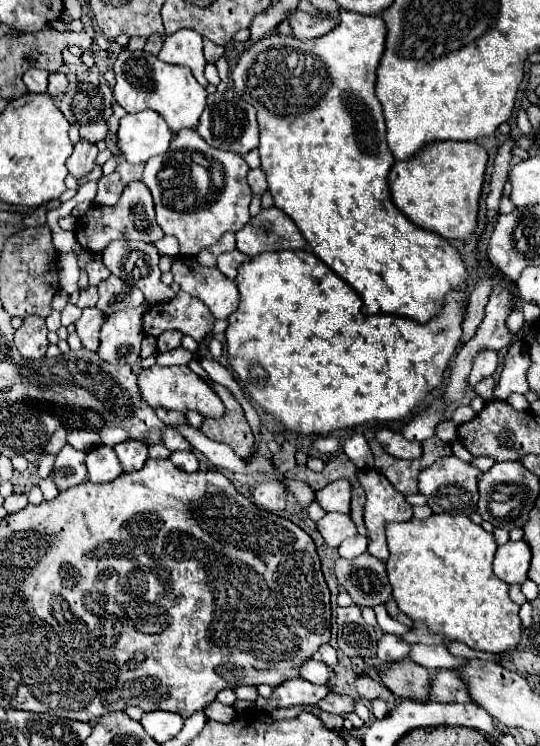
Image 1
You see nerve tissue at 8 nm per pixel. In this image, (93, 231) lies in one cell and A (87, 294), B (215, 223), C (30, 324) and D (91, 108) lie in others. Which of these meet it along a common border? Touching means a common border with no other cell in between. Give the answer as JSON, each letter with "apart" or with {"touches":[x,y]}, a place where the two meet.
{"A":"apart","B":{"touches":[153,206]},"C":"apart","D":"apart"}

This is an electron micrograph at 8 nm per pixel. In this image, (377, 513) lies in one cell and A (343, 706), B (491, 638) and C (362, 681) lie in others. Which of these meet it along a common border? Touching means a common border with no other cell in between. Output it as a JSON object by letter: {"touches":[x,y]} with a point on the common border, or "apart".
{"A":"apart","B":{"touches":[385,534]},"C":"apart"}

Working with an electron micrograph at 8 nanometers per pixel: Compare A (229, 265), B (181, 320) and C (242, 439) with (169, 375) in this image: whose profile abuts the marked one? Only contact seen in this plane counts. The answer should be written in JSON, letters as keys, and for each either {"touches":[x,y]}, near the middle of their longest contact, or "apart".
{"A":"apart","B":"apart","C":{"touches":[218,398]}}

